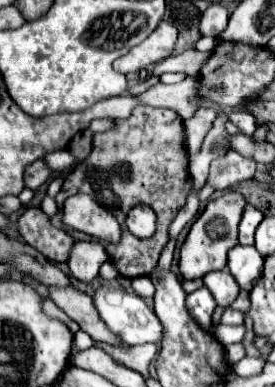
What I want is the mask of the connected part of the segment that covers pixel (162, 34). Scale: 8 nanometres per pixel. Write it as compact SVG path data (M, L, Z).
M161 21L159 27L139 45L135 45L127 55L119 57L113 67L121 73L133 73L133 71L141 71L165 57L169 57L173 53L177 41L177 29L167 23Z

